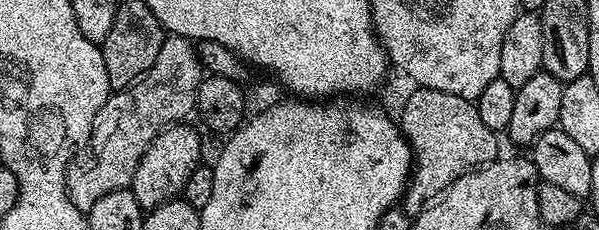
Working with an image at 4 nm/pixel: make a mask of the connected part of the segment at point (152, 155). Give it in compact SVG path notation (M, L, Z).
M188 123L169 125L152 140L150 147L146 147L138 163L130 186L134 199L138 199L140 208L145 211L156 209L167 201L177 200L183 194L186 179L190 179L190 175L201 161L199 135L188 126Z

